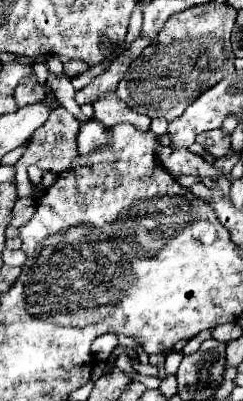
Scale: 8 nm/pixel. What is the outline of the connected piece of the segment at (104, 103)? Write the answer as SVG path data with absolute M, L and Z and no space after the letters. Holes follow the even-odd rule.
M104 93L100 99L96 99L96 101L92 103L92 107L94 107L94 117L92 117L92 119L98 121L98 123L102 123L104 127L112 127L112 125L116 125L116 123L128 121L128 123L132 123L132 125L134 125L136 129L140 129L140 131L148 131L148 129L150 129L150 117L134 113L124 101L118 99L116 93ZM136 117L142 117L140 127L134 123Z

